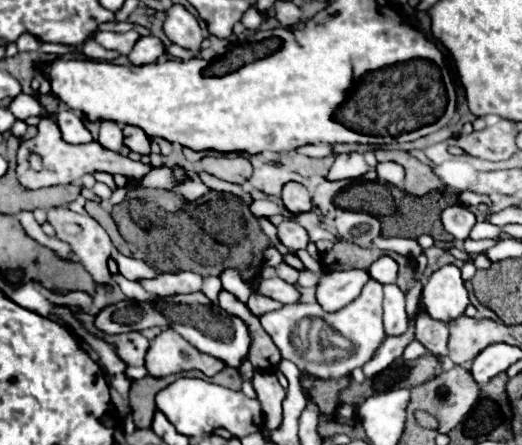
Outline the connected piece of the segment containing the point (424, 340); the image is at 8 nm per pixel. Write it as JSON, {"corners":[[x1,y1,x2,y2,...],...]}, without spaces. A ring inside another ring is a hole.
{"corners":[[418,301,418,313,416,313,416,333,414,333,416,341,420,341,430,355,434,355,446,369,448,365,448,351,446,351,446,343,448,343,448,327,442,321,436,321,432,317,428,317,428,313,424,313,424,305,420,305]]}

